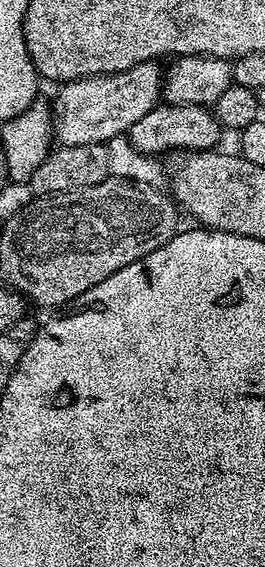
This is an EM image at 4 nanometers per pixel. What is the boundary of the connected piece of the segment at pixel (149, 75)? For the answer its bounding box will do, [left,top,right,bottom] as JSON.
[54,63,164,147]

